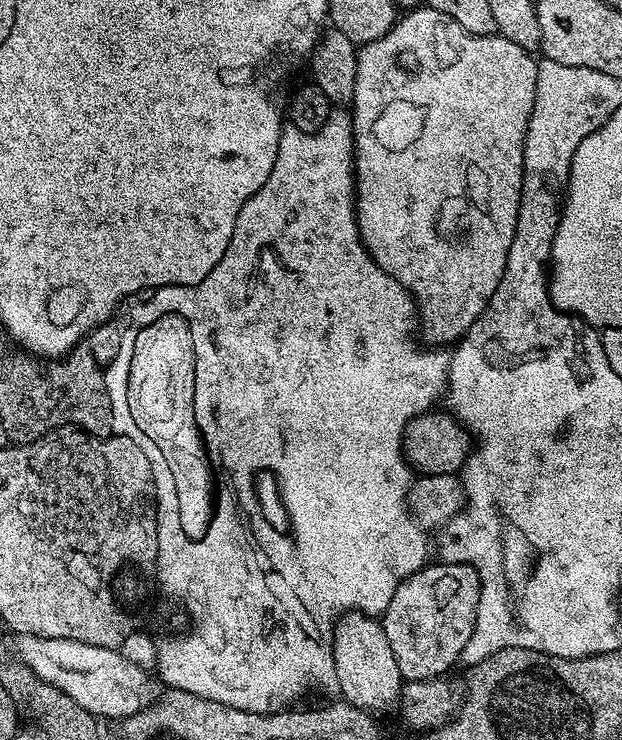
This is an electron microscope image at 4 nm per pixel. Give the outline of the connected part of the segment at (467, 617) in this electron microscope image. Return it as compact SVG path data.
M432 562L400 584L380 621L386 630L386 638L389 639L390 650L393 651L394 662L398 665L398 672L403 681L439 679L454 662L460 660L460 654L473 634L480 601L481 578L476 568L469 564Z

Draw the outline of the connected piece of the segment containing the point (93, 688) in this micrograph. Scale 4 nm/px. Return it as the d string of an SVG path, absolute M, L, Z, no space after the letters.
M17 635L14 640L15 653L44 683L57 687L62 693L78 702L90 715L122 722L127 716L138 716L152 703L153 677L143 672L132 660L123 656L123 651L102 646L90 646L86 642L74 642L70 638L38 638L37 636Z

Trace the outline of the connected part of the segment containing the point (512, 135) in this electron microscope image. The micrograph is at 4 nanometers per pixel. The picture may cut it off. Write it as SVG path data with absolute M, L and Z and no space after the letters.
M427 6L418 8L401 15L386 35L363 45L356 54L357 74L350 99L356 221L369 256L374 258L382 271L393 276L402 287L411 292L418 309L422 332L424 328L423 339L432 346L452 346L464 339L482 310L486 310L506 270L506 258L510 254L518 222L520 191L523 189L524 149L520 146L520 136L527 138L528 119L531 118L535 100L537 61L528 57L531 56L529 49L510 42L504 36L476 35L468 32L446 13Z

